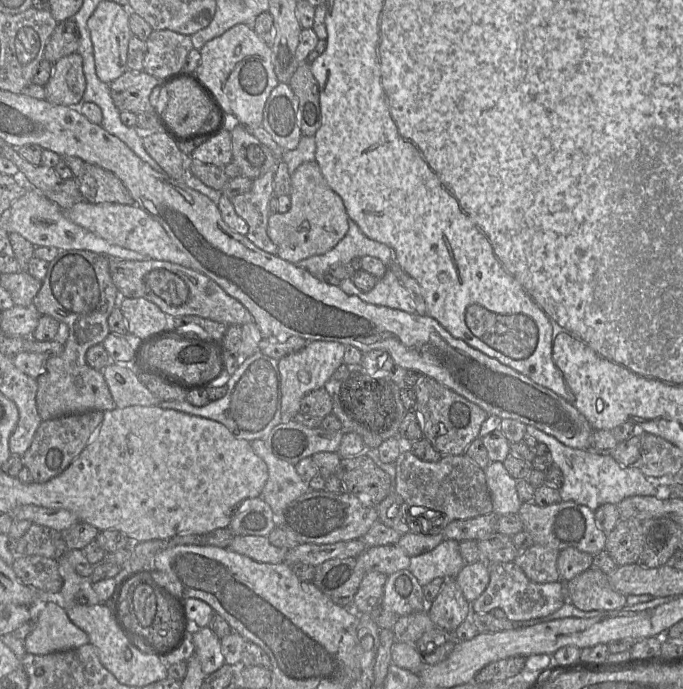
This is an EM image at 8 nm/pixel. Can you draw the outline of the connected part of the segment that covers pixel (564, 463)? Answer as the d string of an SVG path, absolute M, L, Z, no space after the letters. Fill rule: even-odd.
M527 425L526 431L546 444L552 455L554 464L562 471L564 482L559 489L562 501L573 501L585 505L593 512L604 504L617 505L631 496L654 496L663 491L667 482L656 482L646 477L637 466L623 466L611 455L601 455L591 450L571 448L562 444L555 437L544 433L534 426Z

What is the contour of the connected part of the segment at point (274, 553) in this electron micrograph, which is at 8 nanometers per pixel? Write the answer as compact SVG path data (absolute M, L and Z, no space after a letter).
M235 536L226 548L262 563L283 563L288 550L272 545L266 536Z

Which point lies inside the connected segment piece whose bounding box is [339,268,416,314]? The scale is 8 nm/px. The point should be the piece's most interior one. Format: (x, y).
(389, 292)

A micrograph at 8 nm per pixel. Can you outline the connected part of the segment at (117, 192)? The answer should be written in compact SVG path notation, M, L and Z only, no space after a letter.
M86 164L78 182L86 202L135 205L123 182L113 172L100 166Z

